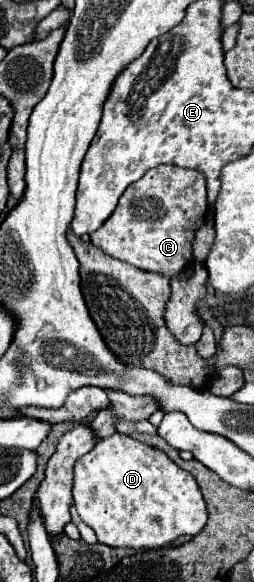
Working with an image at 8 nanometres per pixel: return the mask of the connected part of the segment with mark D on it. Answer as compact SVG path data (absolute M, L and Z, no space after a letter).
M110 435L100 439L90 453L82 455L74 465L74 507L80 519L94 529L100 543L108 547L154 549L164 547L180 535L198 535L208 519L206 503L196 485L196 479L172 463L164 451L144 445L128 435Z

